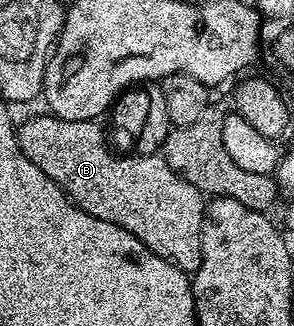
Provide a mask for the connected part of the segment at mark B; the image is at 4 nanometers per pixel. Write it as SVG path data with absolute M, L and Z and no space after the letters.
M51 112L37 114L25 123L16 127L17 143L35 164L51 180L61 185L62 190L69 195L74 206L83 212L95 216L99 220L107 220L135 236L151 252L160 258L173 262L181 270L196 272L201 263L201 229L205 223L206 195L199 188L187 184L175 171L165 163L164 157L157 154L129 154L122 156L112 149L100 146L97 142L89 142L89 134L97 130L98 123L92 122L65 122L56 118Z

